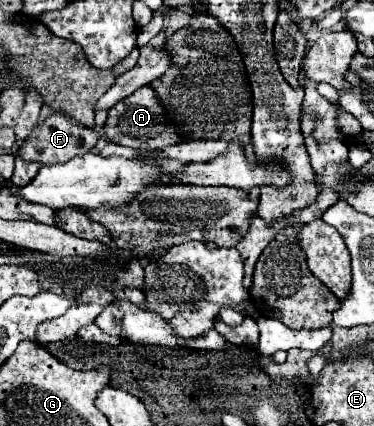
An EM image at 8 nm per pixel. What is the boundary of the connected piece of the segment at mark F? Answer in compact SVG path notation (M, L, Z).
M53 112L49 118L45 118L43 124L39 124L35 128L35 132L23 140L21 148L19 148L19 156L25 162L39 162L41 166L51 166L51 164L63 164L69 162L75 156L83 156L87 152L91 152L95 148L99 140L99 132L93 128L87 128L75 120L71 120L69 116L61 114L61 112Z

